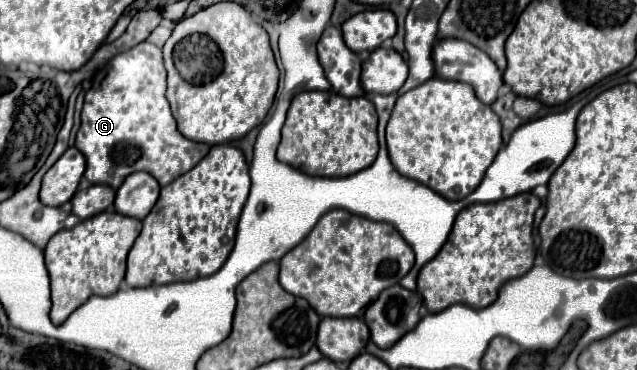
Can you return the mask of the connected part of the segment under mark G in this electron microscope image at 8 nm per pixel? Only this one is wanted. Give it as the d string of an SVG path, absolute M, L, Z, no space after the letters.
M160 24L150 37L136 44L134 48L116 54L108 60L104 68L94 74L92 88L86 92L84 108L82 108L82 124L76 134L76 148L86 156L86 172L84 178L92 184L108 184L114 190L124 182L124 178L132 172L148 172L152 174L160 186L168 186L174 178L182 176L190 168L194 168L210 150L208 144L192 142L184 138L178 128L176 120L170 112L166 92L166 68L164 68L162 48L160 44Z

